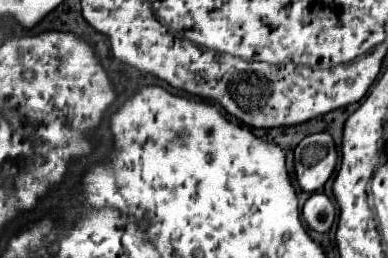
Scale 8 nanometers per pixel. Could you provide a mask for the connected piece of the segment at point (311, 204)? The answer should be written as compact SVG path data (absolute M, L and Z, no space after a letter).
M313 193L303 205L303 219L309 229L327 233L335 219L335 207L323 193Z

